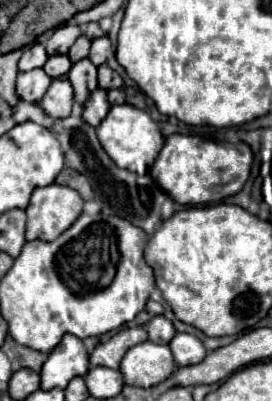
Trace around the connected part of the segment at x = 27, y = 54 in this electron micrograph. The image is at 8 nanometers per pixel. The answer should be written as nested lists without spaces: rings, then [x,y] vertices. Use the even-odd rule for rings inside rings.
[[[34,44],[34,46],[28,46],[20,58],[20,72],[28,72],[28,70],[34,70],[34,68],[42,68],[46,64],[48,56],[46,56],[46,50],[42,44]]]

